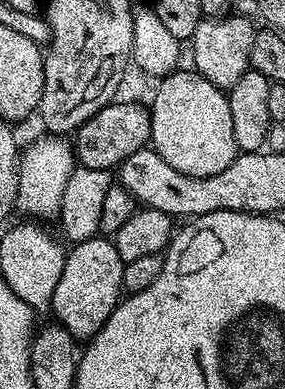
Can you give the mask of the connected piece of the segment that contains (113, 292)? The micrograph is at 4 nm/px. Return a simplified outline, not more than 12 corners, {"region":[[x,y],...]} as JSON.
{"region":[[113,239],[67,251],[49,307],[75,341],[94,337],[123,295]]}

